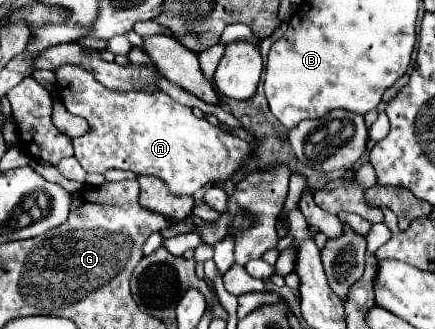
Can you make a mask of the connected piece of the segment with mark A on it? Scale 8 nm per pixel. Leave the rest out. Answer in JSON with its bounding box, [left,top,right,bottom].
[55,66,255,194]

